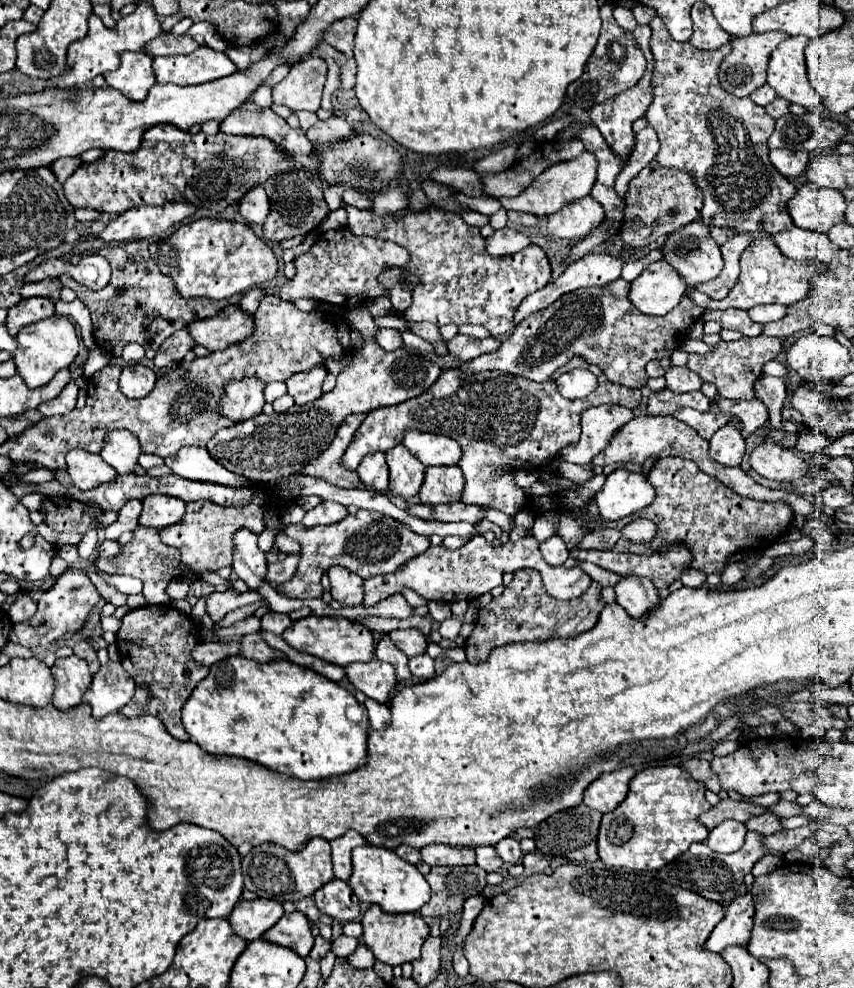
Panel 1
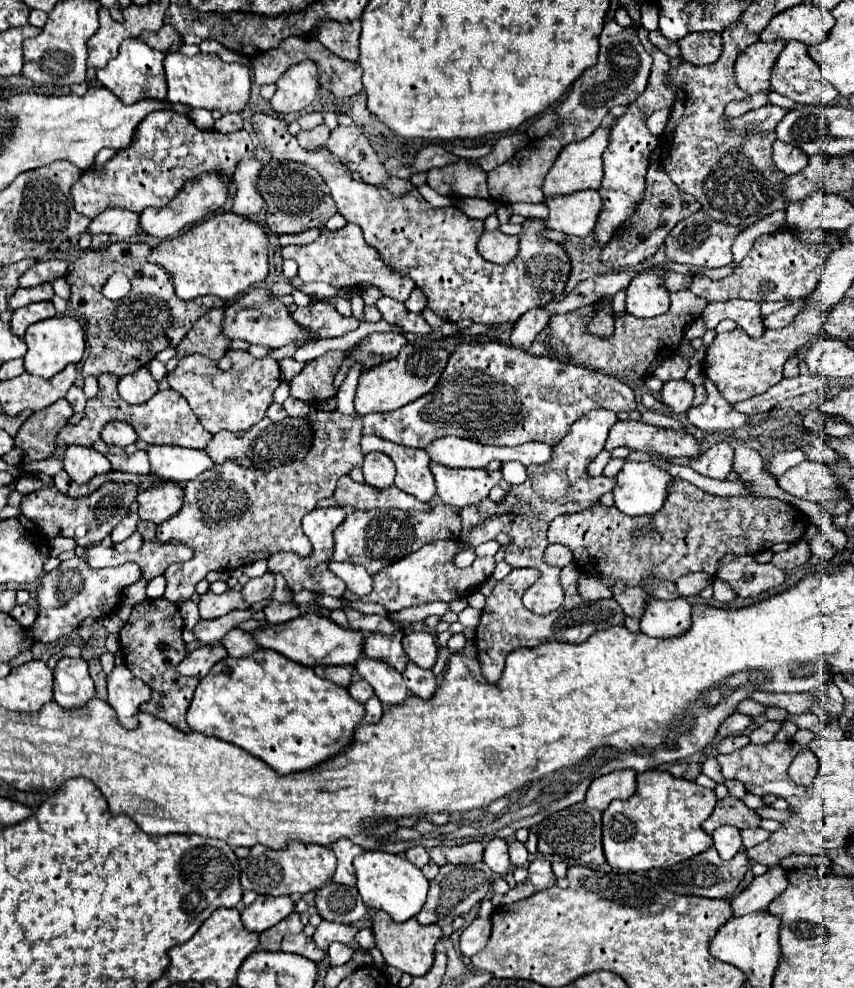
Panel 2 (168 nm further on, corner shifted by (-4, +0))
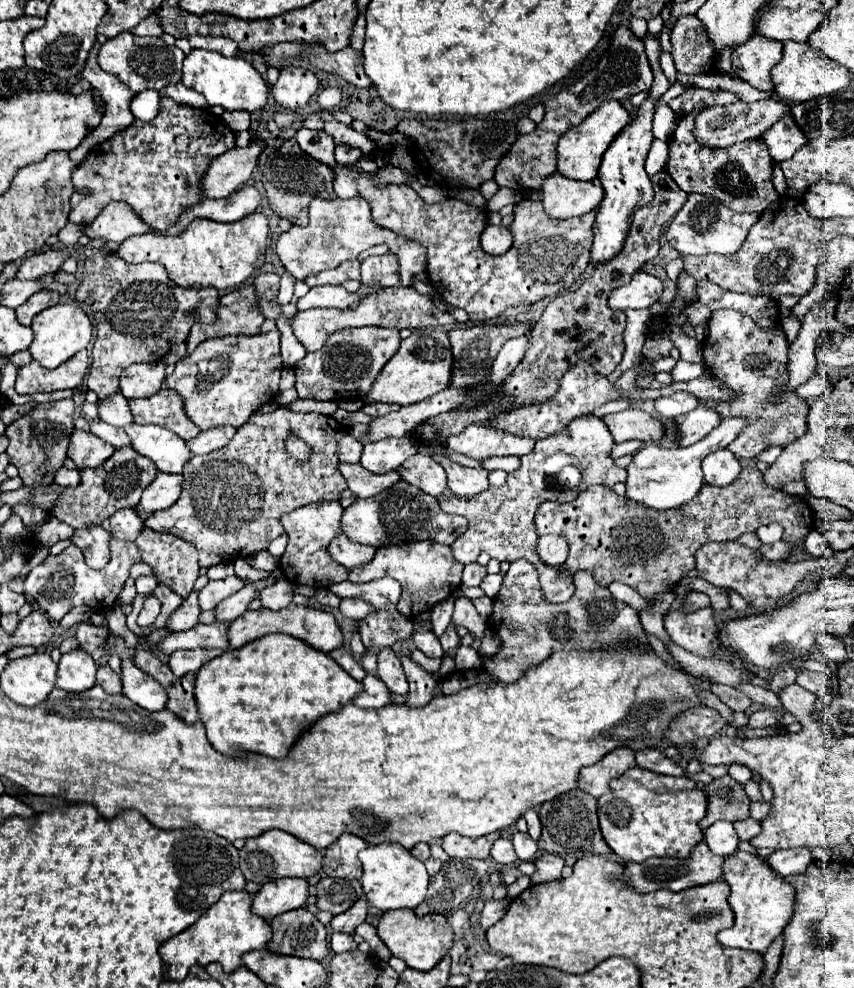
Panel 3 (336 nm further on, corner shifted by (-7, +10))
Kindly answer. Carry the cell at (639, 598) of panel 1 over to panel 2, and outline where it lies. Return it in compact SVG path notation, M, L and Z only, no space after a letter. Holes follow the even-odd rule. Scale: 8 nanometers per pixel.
M649 598L641 614L639 626L645 634L655 638L679 636L689 628L691 604L685 598L675 598L671 602Z

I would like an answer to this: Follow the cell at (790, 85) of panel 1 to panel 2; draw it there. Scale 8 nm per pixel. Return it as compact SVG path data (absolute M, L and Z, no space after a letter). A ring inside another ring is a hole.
M787 42L771 70L771 88L781 96L795 100L797 104L831 104L837 98L837 90L821 76L819 66L809 58L807 46L803 42Z

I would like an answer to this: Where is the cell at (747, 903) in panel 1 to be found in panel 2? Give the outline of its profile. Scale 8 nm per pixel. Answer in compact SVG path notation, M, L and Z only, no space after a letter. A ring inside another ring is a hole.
M773 866L763 876L757 876L741 894L733 898L733 916L739 918L753 912L765 912L769 902L773 902L785 888L785 870L781 866Z

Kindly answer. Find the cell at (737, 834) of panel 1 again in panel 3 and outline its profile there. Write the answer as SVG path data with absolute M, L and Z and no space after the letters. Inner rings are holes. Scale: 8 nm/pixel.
M730 822L712 824L704 832L704 842L710 848L710 852L716 856L728 856L728 854L736 852L736 848L738 848L738 836Z

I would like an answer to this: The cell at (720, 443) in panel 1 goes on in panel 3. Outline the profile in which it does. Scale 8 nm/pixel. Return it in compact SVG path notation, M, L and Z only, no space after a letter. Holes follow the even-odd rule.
M726 448L716 450L702 460L704 480L706 480L706 484L716 486L716 488L724 488L726 484L732 484L738 478L740 470L742 470L742 466L740 466L738 458Z

